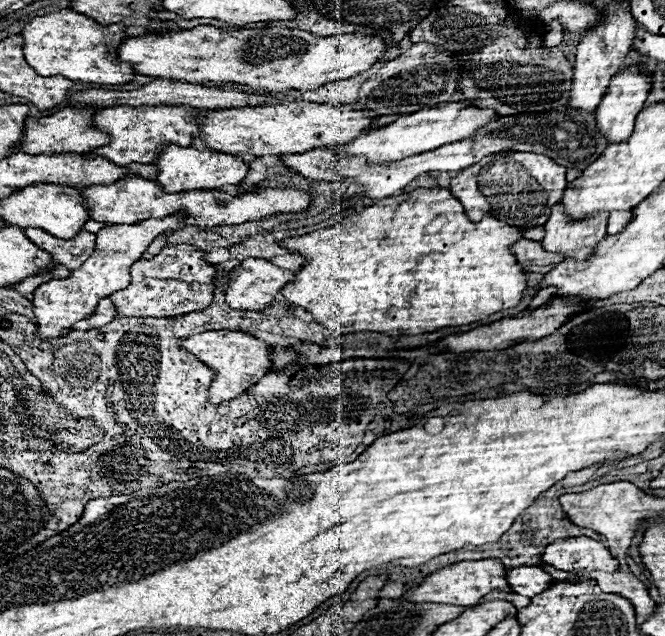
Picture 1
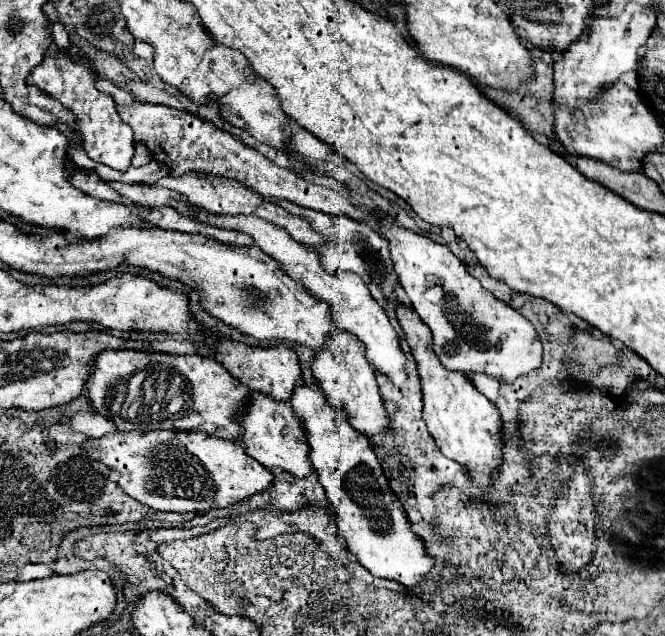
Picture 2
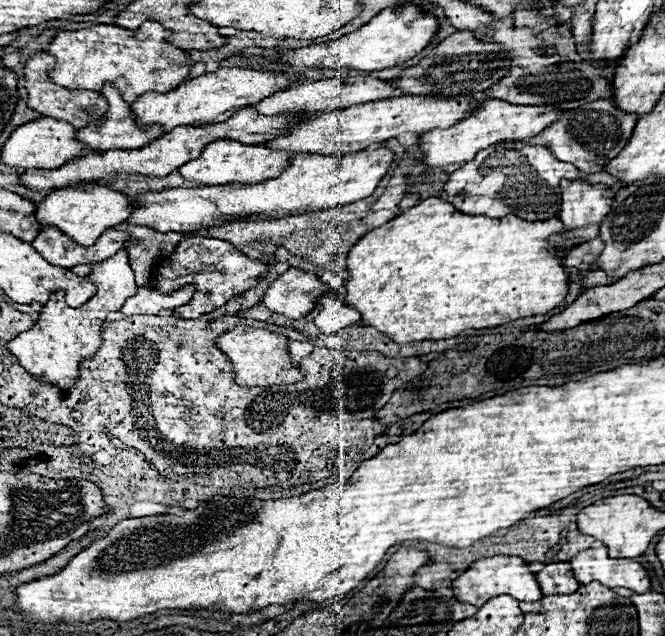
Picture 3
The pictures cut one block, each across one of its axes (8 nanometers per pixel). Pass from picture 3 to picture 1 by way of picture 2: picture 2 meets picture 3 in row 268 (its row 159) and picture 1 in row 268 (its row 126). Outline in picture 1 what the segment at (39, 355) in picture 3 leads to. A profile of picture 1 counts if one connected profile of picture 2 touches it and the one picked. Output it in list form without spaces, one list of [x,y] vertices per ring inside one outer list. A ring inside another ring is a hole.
[[[170,216],[164,220],[142,220],[142,224],[124,224],[124,226],[106,226],[96,234],[96,250],[92,256],[66,280],[50,280],[36,288],[34,292],[34,316],[36,316],[36,338],[48,340],[64,336],[72,330],[78,320],[84,320],[94,312],[98,302],[112,292],[118,292],[130,284],[130,266],[142,258],[152,240],[160,234],[172,234],[178,228],[186,226],[186,216]]]

